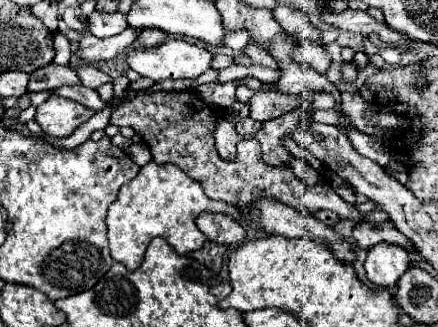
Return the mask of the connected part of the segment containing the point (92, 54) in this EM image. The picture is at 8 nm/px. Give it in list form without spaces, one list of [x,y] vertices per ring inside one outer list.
[[[126,29],[114,37],[106,37],[106,39],[98,39],[90,33],[84,33],[84,39],[78,43],[78,49],[76,49],[76,57],[80,61],[100,61],[100,59],[112,59],[116,55],[120,55],[140,33],[142,29]]]

